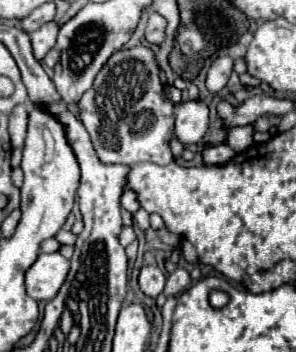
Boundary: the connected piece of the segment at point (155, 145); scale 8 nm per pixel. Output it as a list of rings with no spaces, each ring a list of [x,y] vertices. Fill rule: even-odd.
[[[149,47],[121,49],[109,57],[93,87],[79,101],[79,119],[89,131],[101,163],[133,165],[151,161],[167,165],[173,161],[169,141],[173,139],[175,109],[159,79],[155,51]]]

